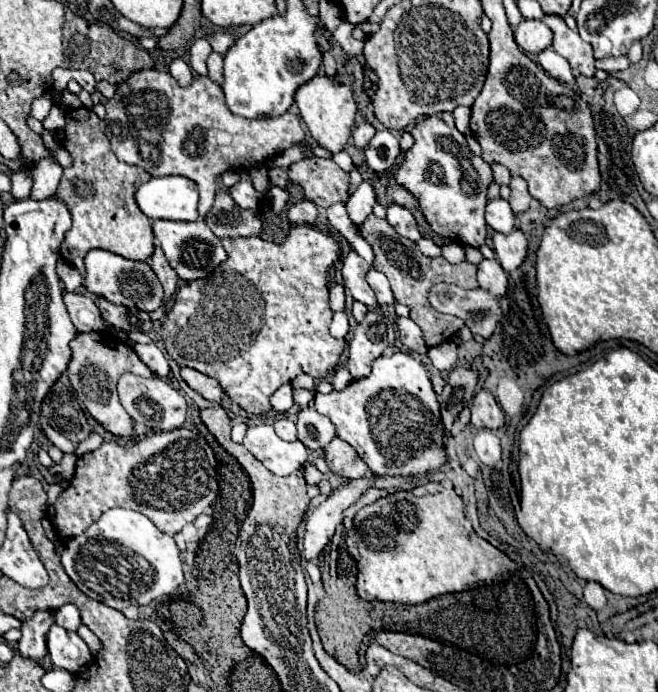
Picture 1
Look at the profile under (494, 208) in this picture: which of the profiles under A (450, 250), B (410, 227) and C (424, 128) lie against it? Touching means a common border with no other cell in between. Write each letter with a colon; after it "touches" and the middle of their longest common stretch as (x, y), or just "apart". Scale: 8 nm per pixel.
A: apart
B: apart
C: touches (485, 217)

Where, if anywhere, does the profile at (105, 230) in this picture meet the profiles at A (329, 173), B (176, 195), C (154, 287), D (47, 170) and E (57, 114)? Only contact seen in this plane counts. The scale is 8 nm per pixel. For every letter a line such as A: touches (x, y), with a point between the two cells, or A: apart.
A: apart
B: touches (137, 202)
C: touches (111, 252)
D: touches (59, 181)
E: touches (65, 123)

